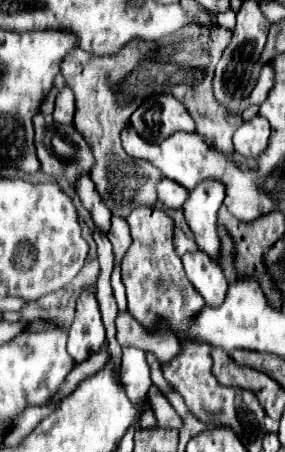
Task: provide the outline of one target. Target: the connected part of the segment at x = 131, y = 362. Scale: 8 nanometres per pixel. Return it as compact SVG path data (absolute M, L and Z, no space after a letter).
M124 347L122 351L124 351L122 373L120 373L122 387L126 389L128 399L132 399L132 403L136 403L136 407L144 407L144 397L152 385L150 369L144 359L144 351L132 349L132 347Z

